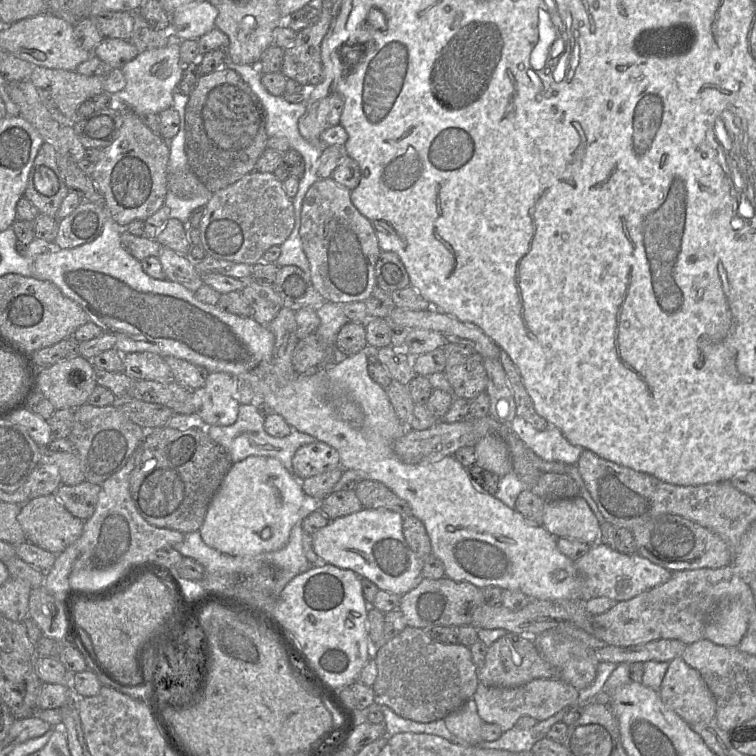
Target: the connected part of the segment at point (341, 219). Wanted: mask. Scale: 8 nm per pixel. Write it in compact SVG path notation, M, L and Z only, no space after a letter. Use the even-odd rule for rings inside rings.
M319 178L302 203L300 237L319 298L333 303L366 301L377 285L375 265L381 253L371 222L351 201L351 190L332 178Z

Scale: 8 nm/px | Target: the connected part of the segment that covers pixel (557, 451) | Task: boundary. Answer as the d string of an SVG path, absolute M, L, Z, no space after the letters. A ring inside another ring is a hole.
M516 416L511 422L511 428L537 456L546 462L576 465L584 450L569 443L561 431L554 426L538 431L523 418Z

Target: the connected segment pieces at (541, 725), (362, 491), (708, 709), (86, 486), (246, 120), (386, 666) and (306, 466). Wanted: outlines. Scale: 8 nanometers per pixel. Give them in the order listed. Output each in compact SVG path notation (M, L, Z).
M565 708L550 718L538 722L530 729L510 729L494 741L481 741L477 744L480 748L505 750L513 753L530 752L536 742L547 737L551 727L561 721L572 708Z
M362 479L356 484L354 492L363 508L385 508L399 513L402 517L413 515L408 502L379 481Z
M682 657L669 662L662 680L659 695L663 703L675 711L688 725L710 722L715 717L715 698L697 670L690 667Z
M83 481L75 486L62 484L54 495L74 517L85 521L95 511L100 489L100 485Z
M228 66L199 78L188 96L184 131L184 151L188 167L212 193L255 171L256 163L267 148L269 138L260 98Z
M407 626L397 636L374 650L377 664L377 677L372 686L374 702L388 706L402 718L420 723L443 720L473 699L477 690L479 667L474 664L470 649L460 643L442 644L433 640L425 630Z
M316 441L298 448L293 459L293 475L300 481L340 468L338 451L327 443Z

